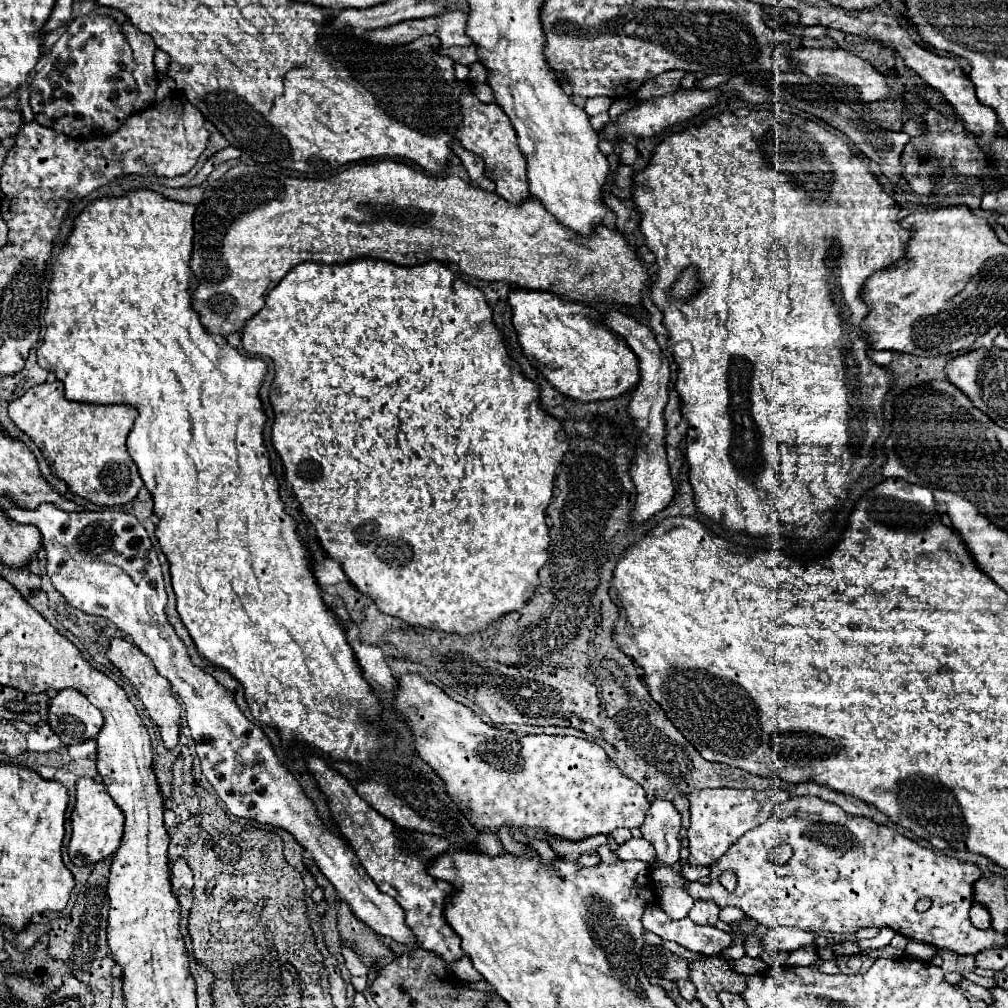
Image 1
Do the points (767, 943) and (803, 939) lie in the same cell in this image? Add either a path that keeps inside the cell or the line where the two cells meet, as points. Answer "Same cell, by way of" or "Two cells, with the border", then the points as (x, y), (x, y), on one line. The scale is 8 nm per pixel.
Same cell, by way of (771, 936)

